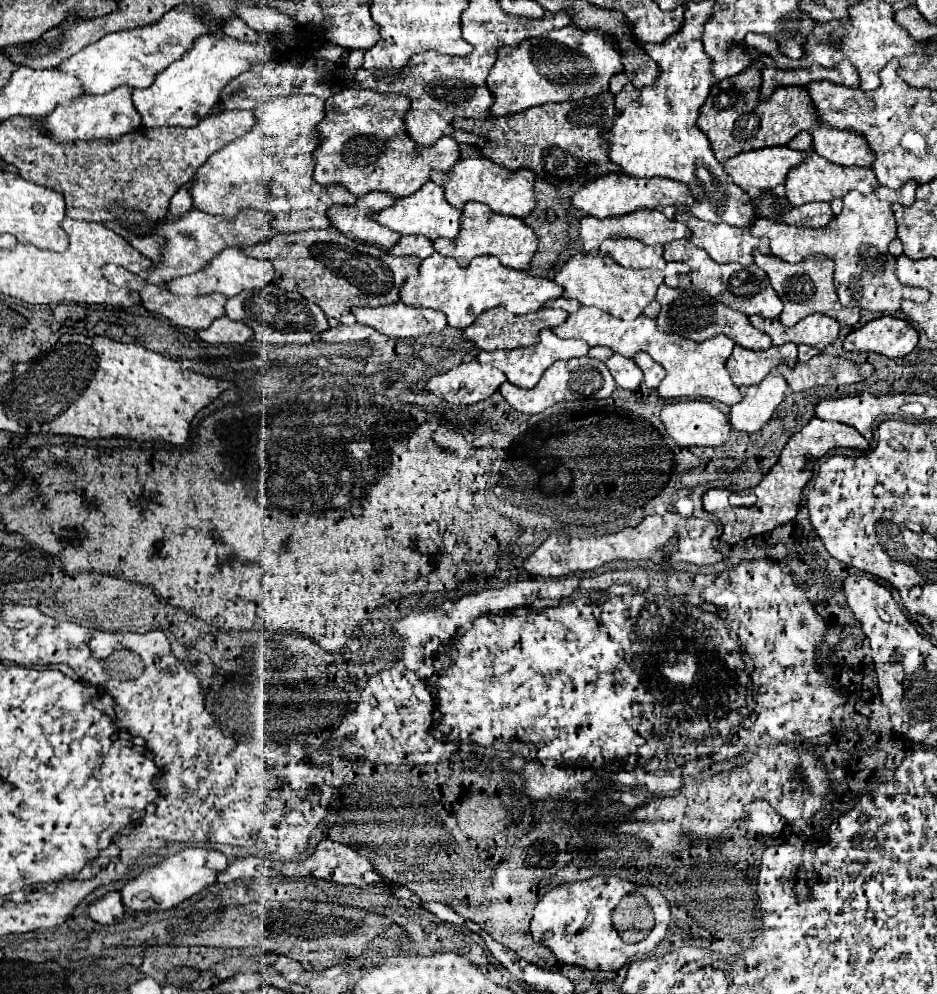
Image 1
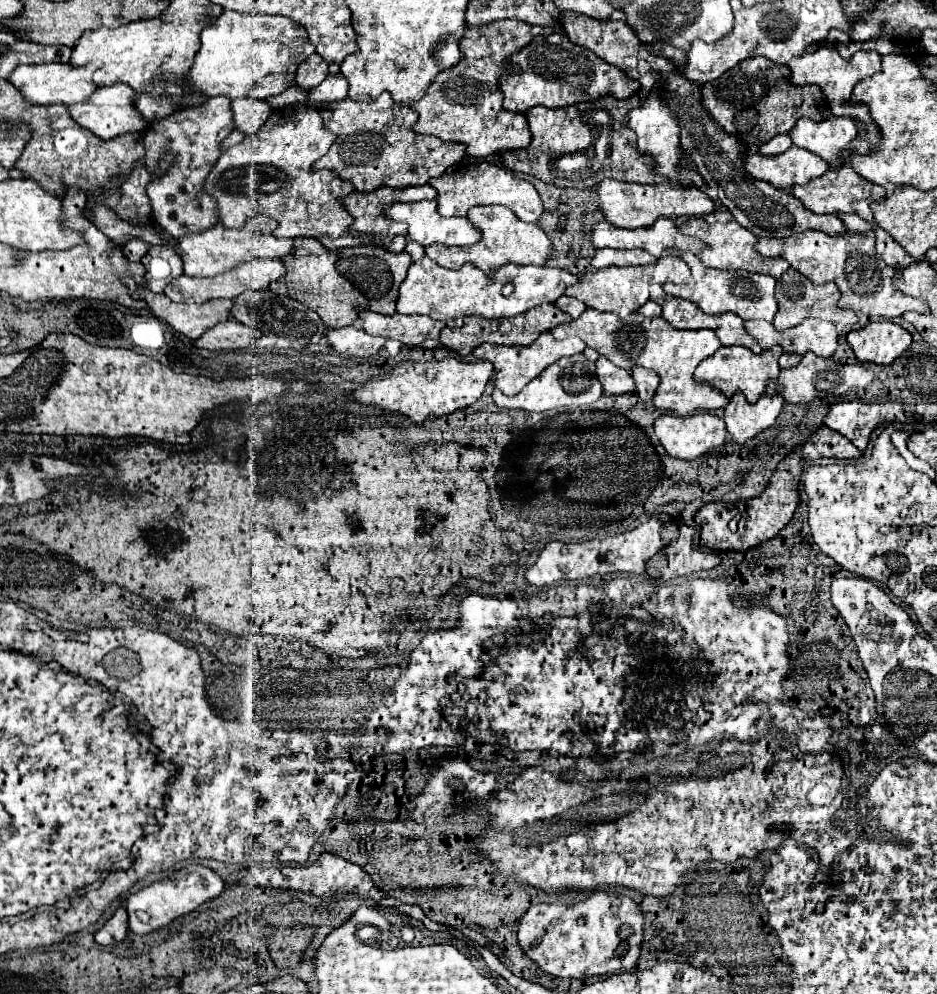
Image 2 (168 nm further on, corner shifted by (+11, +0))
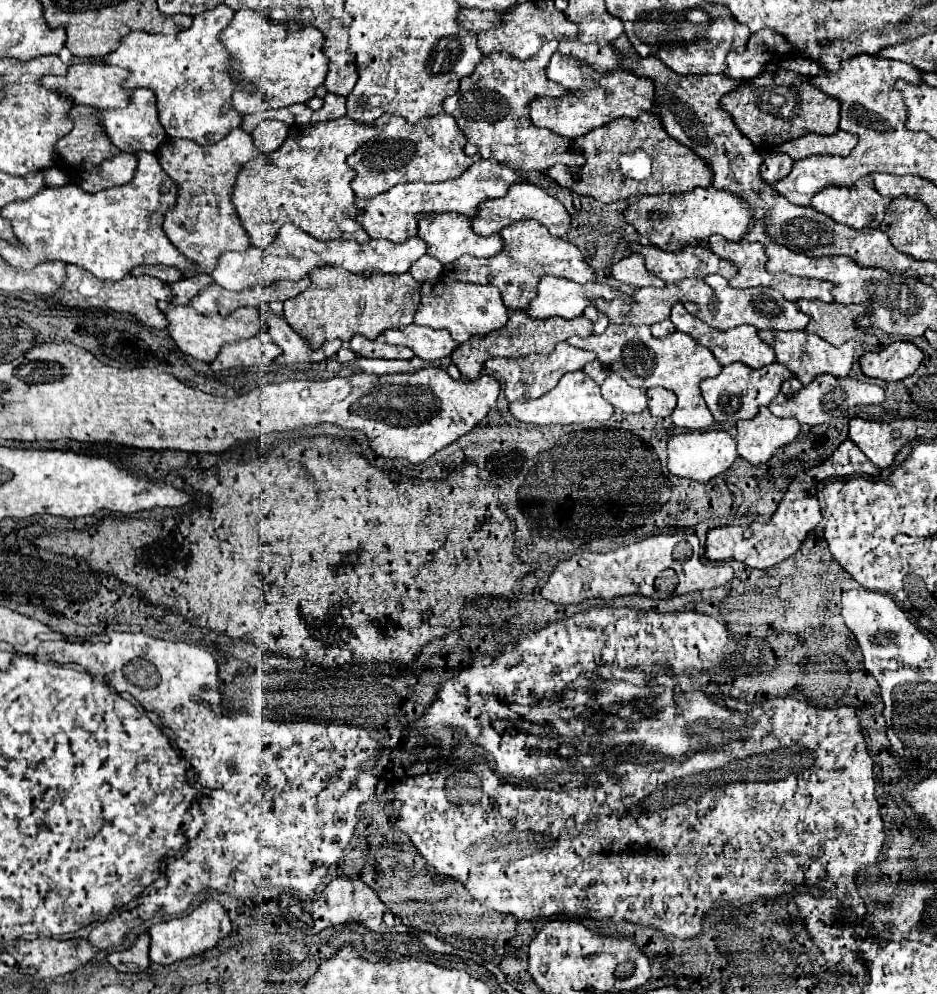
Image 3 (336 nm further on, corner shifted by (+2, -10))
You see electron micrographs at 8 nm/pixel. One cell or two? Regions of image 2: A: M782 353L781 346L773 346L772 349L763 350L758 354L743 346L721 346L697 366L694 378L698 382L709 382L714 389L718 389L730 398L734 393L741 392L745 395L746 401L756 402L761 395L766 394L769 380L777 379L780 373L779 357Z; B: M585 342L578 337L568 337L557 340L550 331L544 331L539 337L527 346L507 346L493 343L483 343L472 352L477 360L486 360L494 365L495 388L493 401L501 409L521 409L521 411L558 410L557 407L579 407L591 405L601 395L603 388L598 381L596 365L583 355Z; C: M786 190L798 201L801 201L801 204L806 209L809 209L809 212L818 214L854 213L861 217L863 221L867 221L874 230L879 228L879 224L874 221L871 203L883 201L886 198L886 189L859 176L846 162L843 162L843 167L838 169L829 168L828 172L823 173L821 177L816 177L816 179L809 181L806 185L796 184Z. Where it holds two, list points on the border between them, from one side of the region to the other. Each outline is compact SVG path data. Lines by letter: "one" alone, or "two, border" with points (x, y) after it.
A: one
B: two, border (582, 352), (570, 354), (556, 360), (515, 394), (505, 395), (495, 387)
C: two, border (872, 201), (868, 199), (856, 200), (851, 205), (854, 212)

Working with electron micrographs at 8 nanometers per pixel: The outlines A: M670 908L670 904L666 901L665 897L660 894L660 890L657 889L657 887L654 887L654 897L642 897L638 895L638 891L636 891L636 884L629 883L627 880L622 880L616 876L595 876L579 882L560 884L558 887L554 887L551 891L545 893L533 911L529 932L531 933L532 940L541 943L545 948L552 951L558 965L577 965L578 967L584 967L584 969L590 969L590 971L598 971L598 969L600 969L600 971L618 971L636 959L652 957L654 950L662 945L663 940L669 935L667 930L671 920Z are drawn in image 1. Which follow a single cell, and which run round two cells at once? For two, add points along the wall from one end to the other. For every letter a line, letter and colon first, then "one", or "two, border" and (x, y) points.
A: one

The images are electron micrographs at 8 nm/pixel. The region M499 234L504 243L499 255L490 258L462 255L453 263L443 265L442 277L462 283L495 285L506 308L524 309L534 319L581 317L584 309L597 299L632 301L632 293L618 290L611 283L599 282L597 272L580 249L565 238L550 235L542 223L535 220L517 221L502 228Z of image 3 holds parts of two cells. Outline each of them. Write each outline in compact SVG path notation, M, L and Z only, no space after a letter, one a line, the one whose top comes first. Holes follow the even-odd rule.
M535 220L511 223L499 232L504 248L494 257L477 258L470 254L462 255L443 265L442 277L462 283L495 285L501 294L506 308L511 310L526 309L537 297L539 279L543 276L554 276L574 281L578 284L599 282L599 276L590 263L586 261L580 249L565 238L553 237L546 226Z
M543 276L539 279L537 297L530 302L528 308L525 309L530 318L547 319L549 317L563 317L563 319L574 319L581 317L584 309L593 305L597 299L605 299L605 301L622 300L632 301L632 293L628 294L624 291L616 289L611 283L589 282L578 284L568 279L554 276Z

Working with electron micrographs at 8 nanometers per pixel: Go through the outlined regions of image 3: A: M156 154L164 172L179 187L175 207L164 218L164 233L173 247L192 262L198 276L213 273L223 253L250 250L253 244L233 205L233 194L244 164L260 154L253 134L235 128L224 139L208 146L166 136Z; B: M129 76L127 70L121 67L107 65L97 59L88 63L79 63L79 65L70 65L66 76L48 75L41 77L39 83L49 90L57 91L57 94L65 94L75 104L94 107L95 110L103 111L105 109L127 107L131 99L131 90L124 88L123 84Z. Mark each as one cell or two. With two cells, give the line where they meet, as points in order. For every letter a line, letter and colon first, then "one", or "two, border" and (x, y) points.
A: one
B: one

